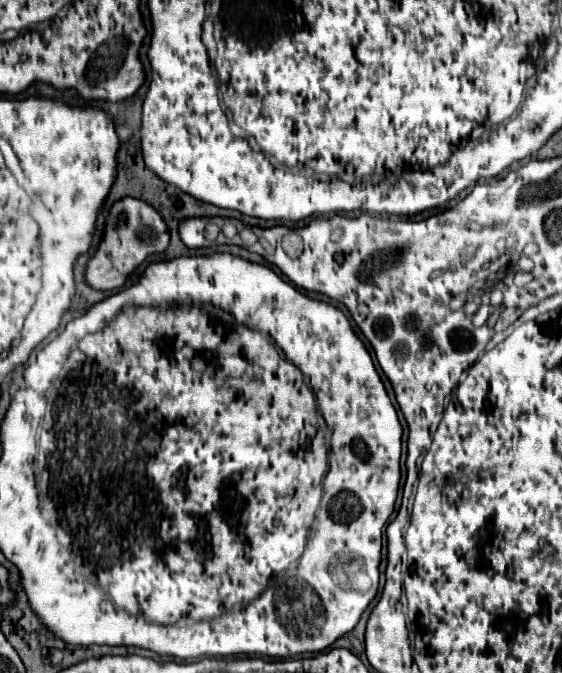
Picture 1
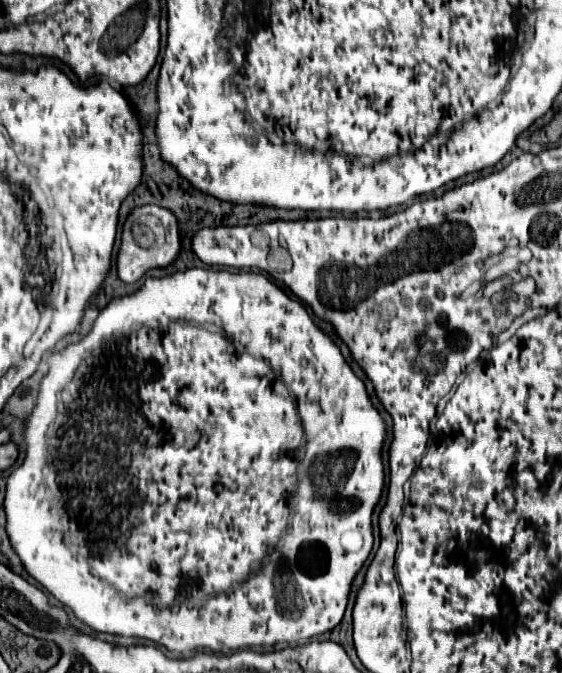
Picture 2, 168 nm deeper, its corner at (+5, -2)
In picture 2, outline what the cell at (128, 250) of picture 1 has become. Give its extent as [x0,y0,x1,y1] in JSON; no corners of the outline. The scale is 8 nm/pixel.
[117,205,181,283]

